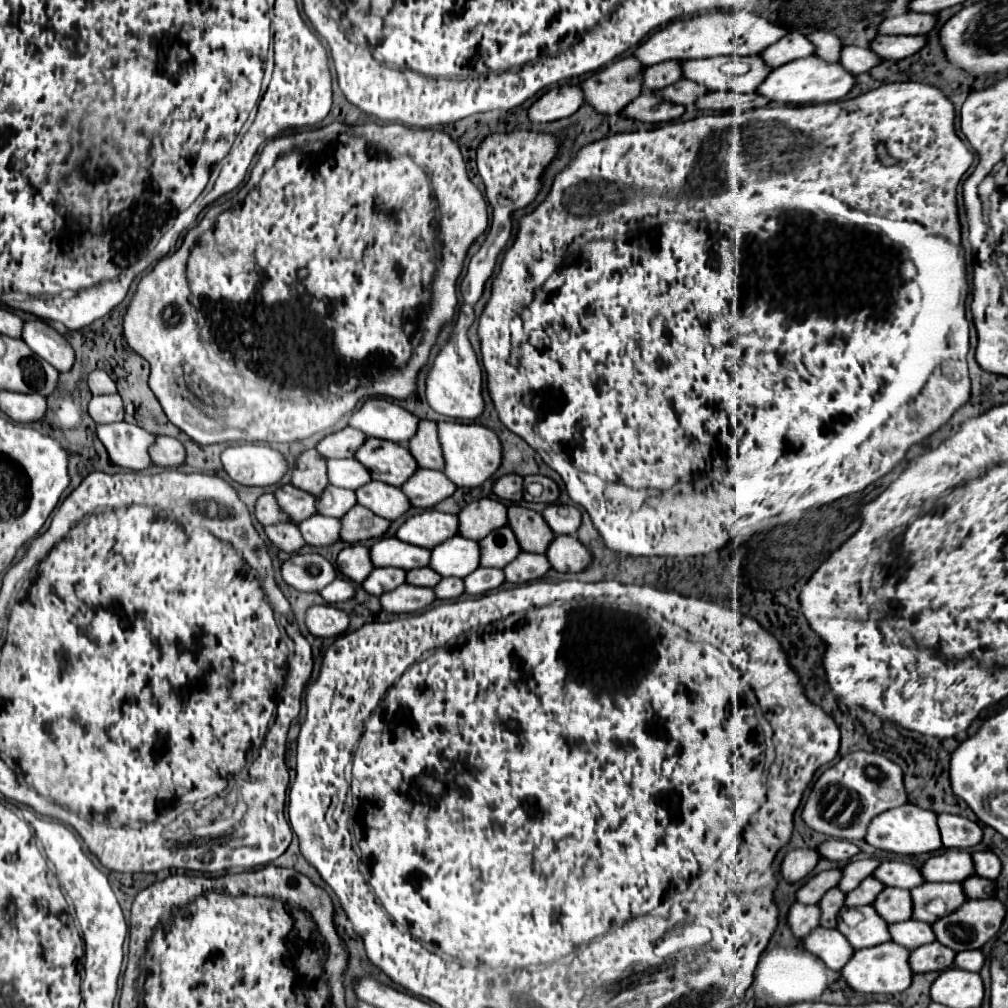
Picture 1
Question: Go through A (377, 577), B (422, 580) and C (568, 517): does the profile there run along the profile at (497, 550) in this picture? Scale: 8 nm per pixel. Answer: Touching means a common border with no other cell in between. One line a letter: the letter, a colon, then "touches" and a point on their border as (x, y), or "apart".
A: apart
B: apart
C: apart

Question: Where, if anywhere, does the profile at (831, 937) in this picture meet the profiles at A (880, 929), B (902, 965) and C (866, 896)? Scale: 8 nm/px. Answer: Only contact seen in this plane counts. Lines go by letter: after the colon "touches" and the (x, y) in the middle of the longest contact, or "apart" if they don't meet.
A: touches (846, 938)
B: touches (848, 960)
C: apart

